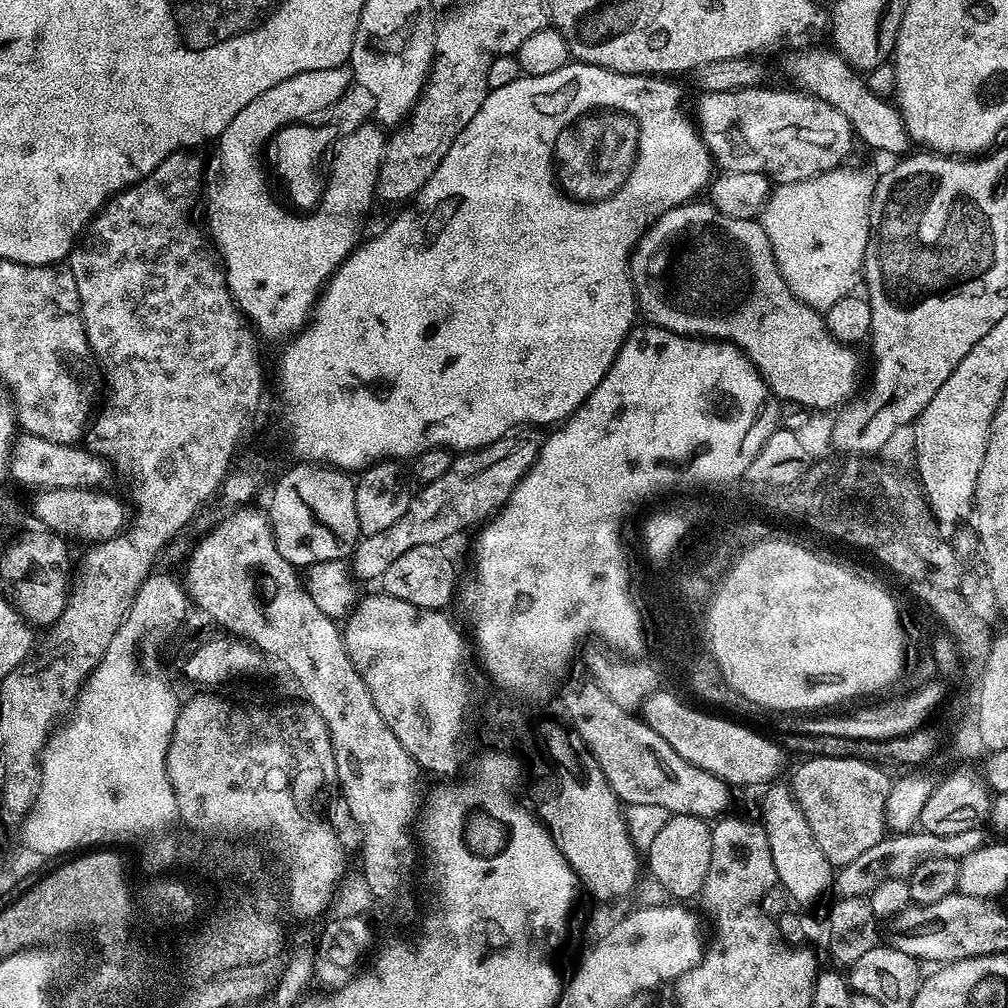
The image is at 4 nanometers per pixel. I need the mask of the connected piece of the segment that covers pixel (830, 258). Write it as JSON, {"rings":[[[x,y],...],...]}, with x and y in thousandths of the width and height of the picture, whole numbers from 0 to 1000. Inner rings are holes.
{"rings":[[[841,165],[824,167],[805,179],[767,186],[752,217],[760,228],[760,236],[764,236],[764,244],[768,248],[772,268],[776,276],[780,276],[780,284],[784,284],[786,291],[805,306],[823,307],[832,298],[850,289],[855,278],[857,253],[863,236],[863,204],[868,188],[867,175],[861,171],[844,171]]]}

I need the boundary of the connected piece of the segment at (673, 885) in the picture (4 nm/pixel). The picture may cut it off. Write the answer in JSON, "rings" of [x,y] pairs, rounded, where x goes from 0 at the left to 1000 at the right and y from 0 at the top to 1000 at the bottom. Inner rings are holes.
{"rings":[[[668,809],[649,829],[641,841],[641,859],[654,877],[671,893],[683,893],[697,884],[700,867],[703,865],[707,827],[705,818],[697,812],[687,809]]]}

